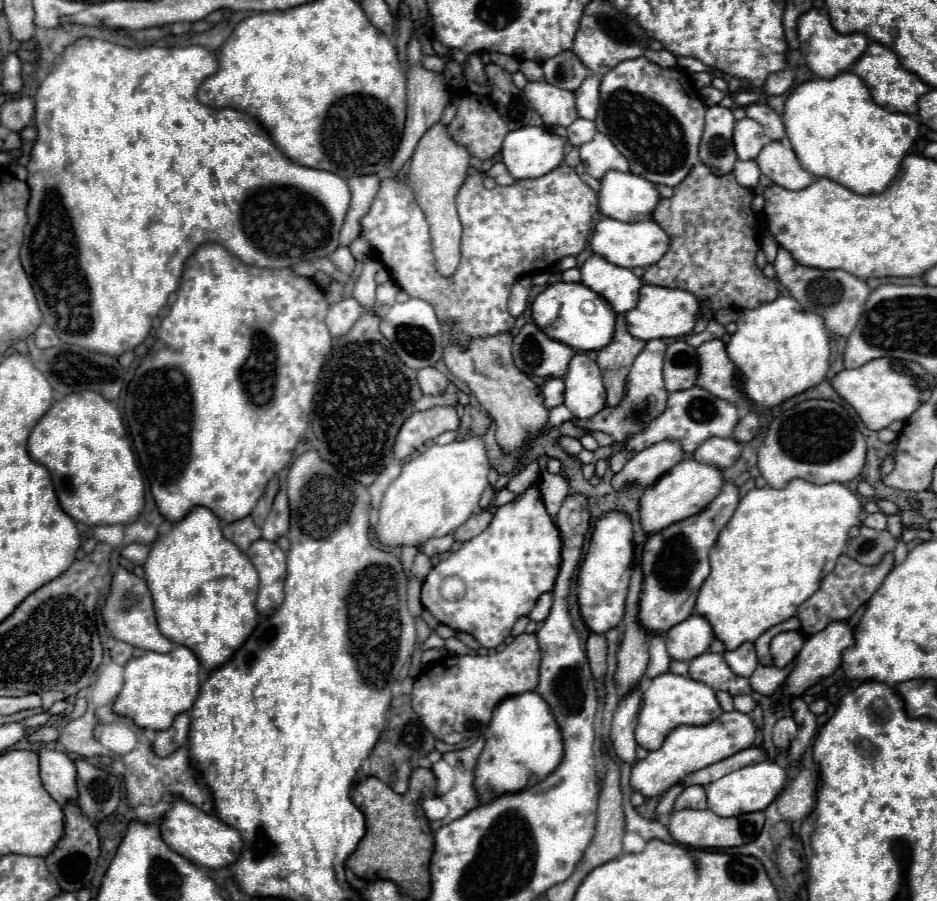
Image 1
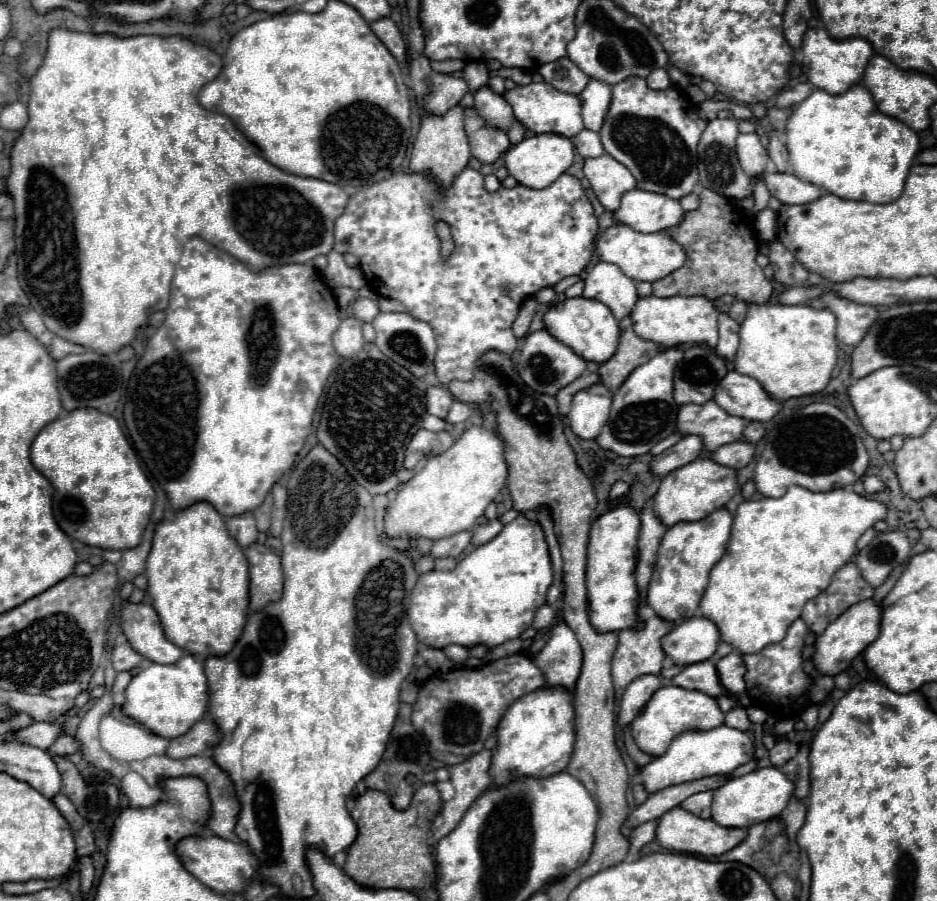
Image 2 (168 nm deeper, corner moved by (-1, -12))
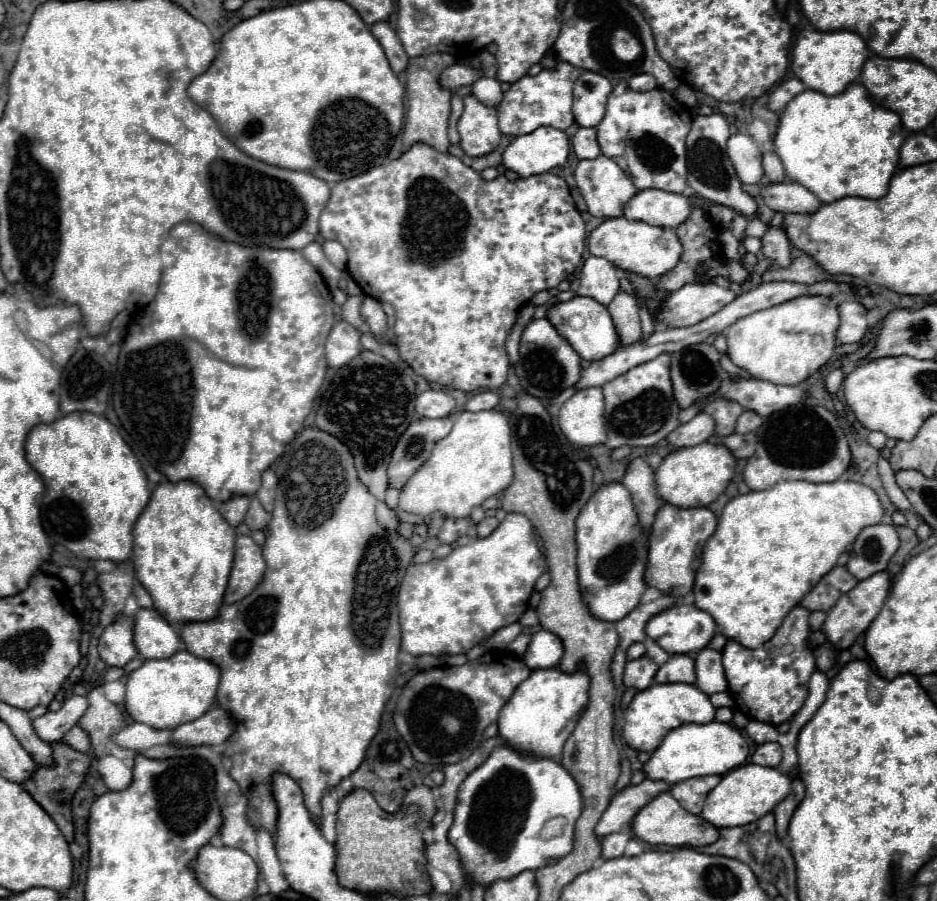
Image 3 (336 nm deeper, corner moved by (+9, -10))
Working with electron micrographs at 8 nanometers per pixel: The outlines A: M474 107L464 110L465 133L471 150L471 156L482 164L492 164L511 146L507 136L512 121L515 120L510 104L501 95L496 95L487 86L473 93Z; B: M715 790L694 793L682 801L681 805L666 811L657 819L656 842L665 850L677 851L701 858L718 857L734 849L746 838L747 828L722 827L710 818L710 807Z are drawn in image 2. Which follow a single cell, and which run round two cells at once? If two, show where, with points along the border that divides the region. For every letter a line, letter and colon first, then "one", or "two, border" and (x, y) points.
A: two, border (472, 108), (488, 126), (497, 127), (506, 132)
B: two, border (678, 806), (702, 818), (710, 818)

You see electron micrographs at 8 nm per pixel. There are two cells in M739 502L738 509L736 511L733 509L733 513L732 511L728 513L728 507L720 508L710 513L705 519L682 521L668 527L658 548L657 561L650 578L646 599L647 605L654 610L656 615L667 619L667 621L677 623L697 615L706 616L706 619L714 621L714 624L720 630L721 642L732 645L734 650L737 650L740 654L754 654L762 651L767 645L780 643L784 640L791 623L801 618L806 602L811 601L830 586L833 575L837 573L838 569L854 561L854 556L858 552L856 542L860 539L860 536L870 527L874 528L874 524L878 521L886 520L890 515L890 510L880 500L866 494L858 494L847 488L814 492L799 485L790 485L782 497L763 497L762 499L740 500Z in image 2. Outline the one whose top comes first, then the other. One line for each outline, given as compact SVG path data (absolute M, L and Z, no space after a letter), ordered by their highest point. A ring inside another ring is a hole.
M790 485L782 497L763 497L762 499L740 500L739 502L740 505L738 505L738 509L736 509L736 511L733 509L733 525L726 553L719 559L718 563L714 564L714 567L712 567L710 571L708 586L699 603L698 615L706 616L706 619L714 621L718 630L720 630L721 642L732 645L734 650L737 650L740 654L754 654L762 651L767 645L780 643L780 641L784 640L784 636L787 635L791 623L801 618L801 613L806 602L811 601L811 599L820 595L822 591L825 591L826 588L830 586L833 575L837 573L838 569L854 561L854 556L858 552L856 542L860 539L860 536L863 535L867 529L870 529L870 527L874 528L874 524L878 523L878 521L886 520L890 515L890 510L889 507L880 502L880 500L869 497L866 494L858 494L847 488L814 492L810 491L810 489L804 489L804 487L800 487L799 485Z
M728 507L720 508L705 519L682 521L668 527L658 548L646 595L647 605L656 615L675 623L698 615L710 571L726 553L730 540L733 513L728 510Z

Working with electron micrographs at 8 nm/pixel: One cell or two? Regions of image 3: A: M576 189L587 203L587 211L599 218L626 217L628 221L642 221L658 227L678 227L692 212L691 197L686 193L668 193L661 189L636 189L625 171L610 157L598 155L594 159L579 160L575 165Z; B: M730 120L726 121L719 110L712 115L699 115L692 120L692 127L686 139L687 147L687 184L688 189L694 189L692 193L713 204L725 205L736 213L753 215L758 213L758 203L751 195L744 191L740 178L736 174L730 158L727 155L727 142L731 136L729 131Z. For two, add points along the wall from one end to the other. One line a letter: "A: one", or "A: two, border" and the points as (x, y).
A: two, border (638, 191), (622, 206), (623, 215)
B: one

